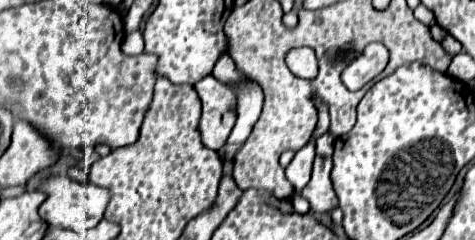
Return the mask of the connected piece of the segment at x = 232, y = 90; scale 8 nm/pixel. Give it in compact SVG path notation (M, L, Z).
M205 75L195 83L195 89L203 103L203 115L199 123L203 143L211 149L219 149L237 121L239 85L221 83L215 79L215 75Z

